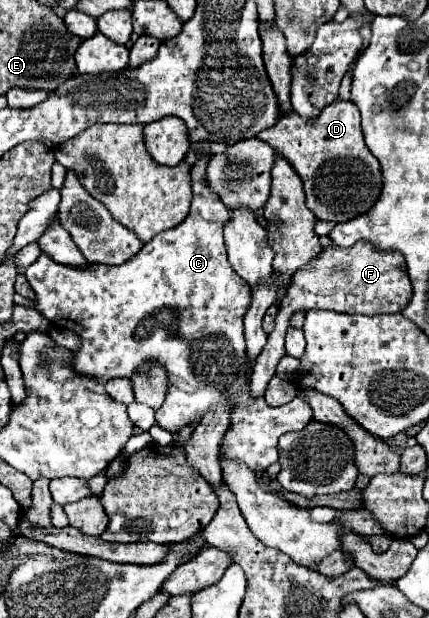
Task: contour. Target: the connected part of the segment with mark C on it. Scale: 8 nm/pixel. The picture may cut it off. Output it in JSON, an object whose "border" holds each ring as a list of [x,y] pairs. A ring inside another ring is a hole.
{"border":[[[199,159],[193,167],[191,167],[191,185],[193,185],[193,201],[191,201],[191,211],[189,215],[185,217],[185,221],[169,231],[163,231],[159,235],[155,235],[149,243],[145,243],[141,247],[141,251],[137,255],[133,255],[129,261],[125,261],[125,265],[101,265],[101,263],[91,263],[91,265],[83,265],[81,269],[77,267],[71,267],[71,265],[61,265],[57,261],[53,261],[49,255],[39,255],[39,259],[29,265],[25,269],[25,277],[31,285],[31,289],[35,291],[35,307],[39,313],[43,313],[55,327],[63,327],[63,329],[71,329],[75,331],[79,337],[81,337],[81,349],[75,353],[75,359],[73,359],[73,365],[79,373],[83,375],[93,375],[97,377],[99,381],[107,381],[107,379],[113,379],[113,377],[131,377],[135,371],[149,371],[151,367],[155,365],[163,365],[165,371],[167,371],[167,395],[165,395],[165,401],[163,401],[163,407],[159,407],[155,411],[155,419],[157,419],[157,425],[161,425],[165,431],[169,433],[179,433],[185,425],[191,425],[195,427],[197,421],[201,421],[201,417],[213,407],[217,405],[219,401],[227,401],[229,407],[231,407],[231,425],[221,441],[221,459],[225,461],[235,461],[235,463],[243,463],[247,465],[257,477],[265,473],[265,469],[269,465],[273,465],[277,461],[277,439],[283,435],[283,433],[289,433],[289,431],[301,431],[311,419],[311,407],[295,397],[291,403],[282,405],[281,407],[271,407],[265,405],[265,399],[263,397],[253,397],[251,395],[251,389],[249,389],[249,365],[247,365],[247,355],[245,355],[245,339],[243,339],[243,317],[249,309],[249,303],[251,303],[251,287],[233,271],[233,267],[229,265],[227,261],[227,253],[225,253],[225,243],[223,243],[223,225],[225,221],[229,221],[229,209],[219,201],[219,197],[205,185],[205,167],[207,167],[207,159]],[[211,335],[221,335],[225,337],[225,341],[201,341],[205,337],[211,337]]]}

